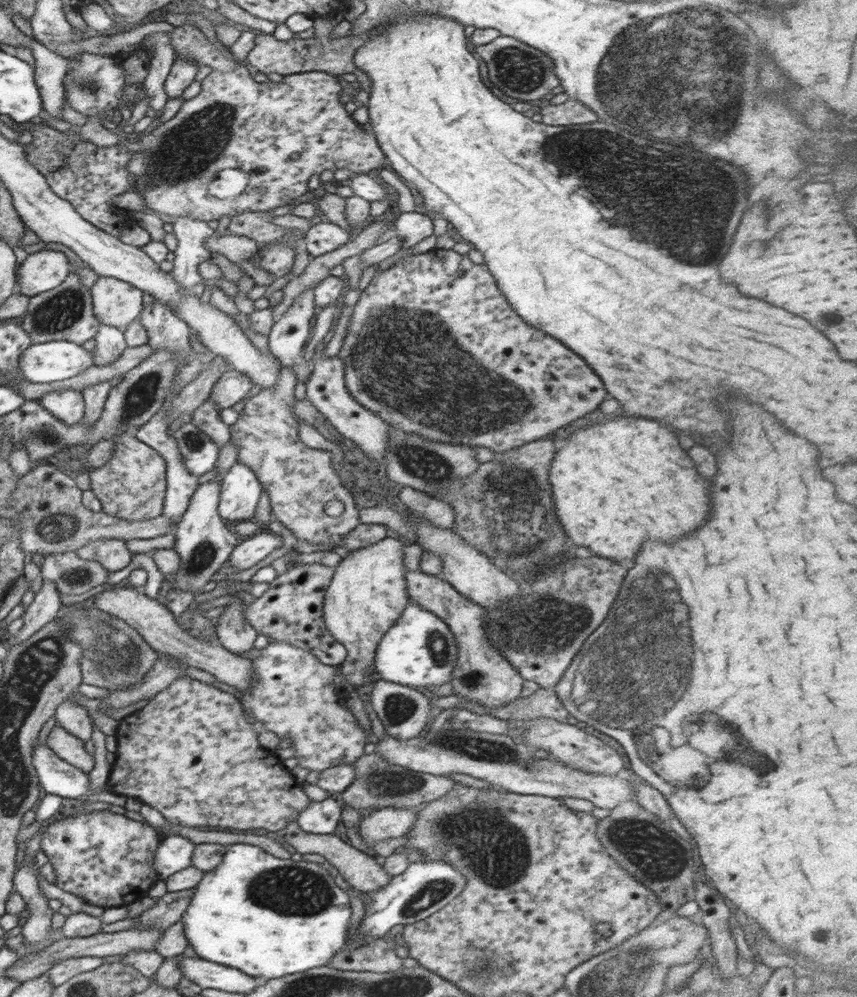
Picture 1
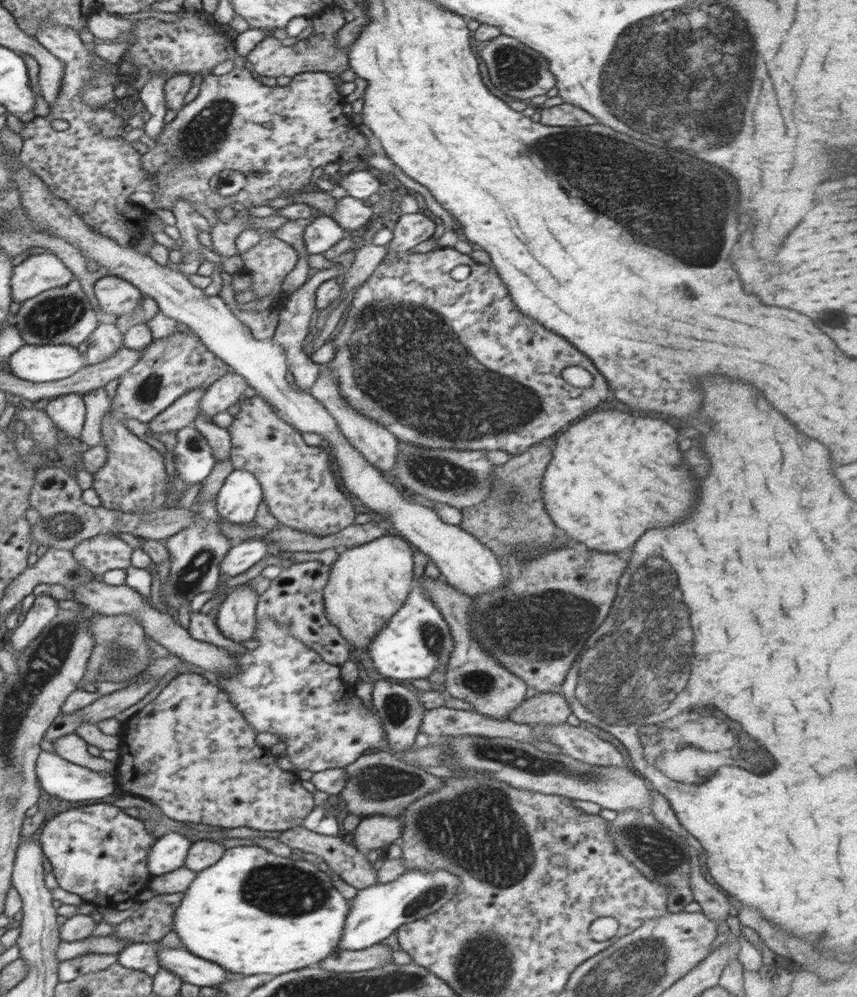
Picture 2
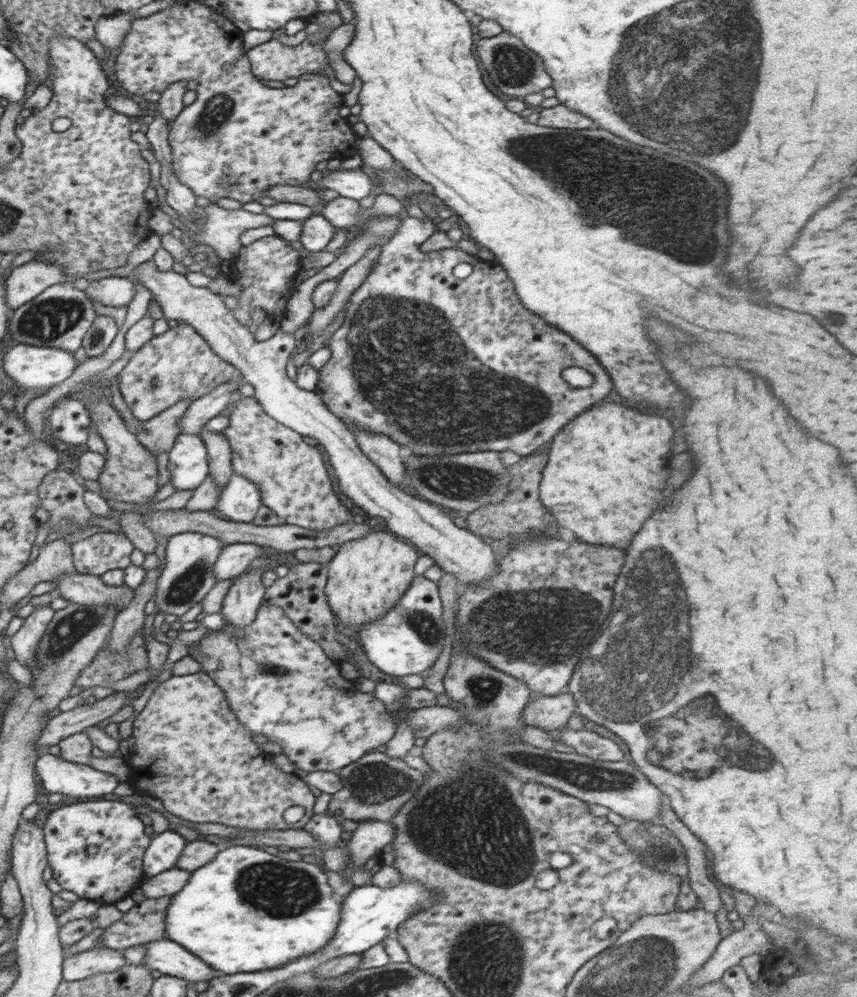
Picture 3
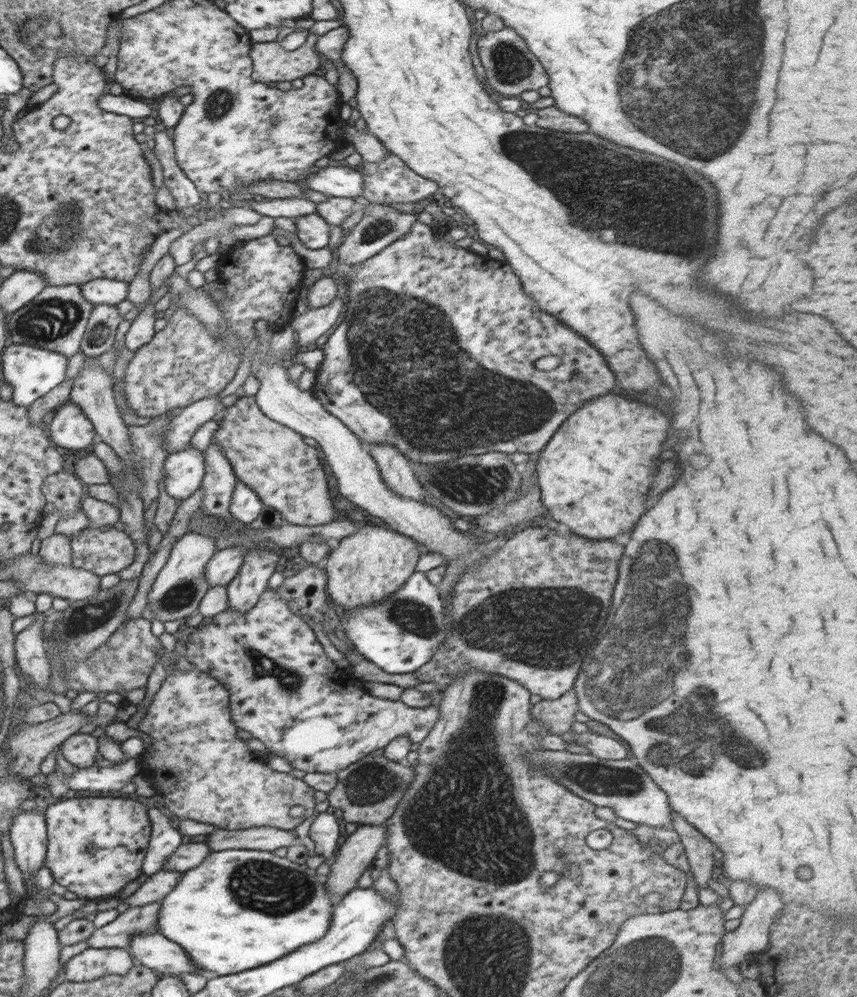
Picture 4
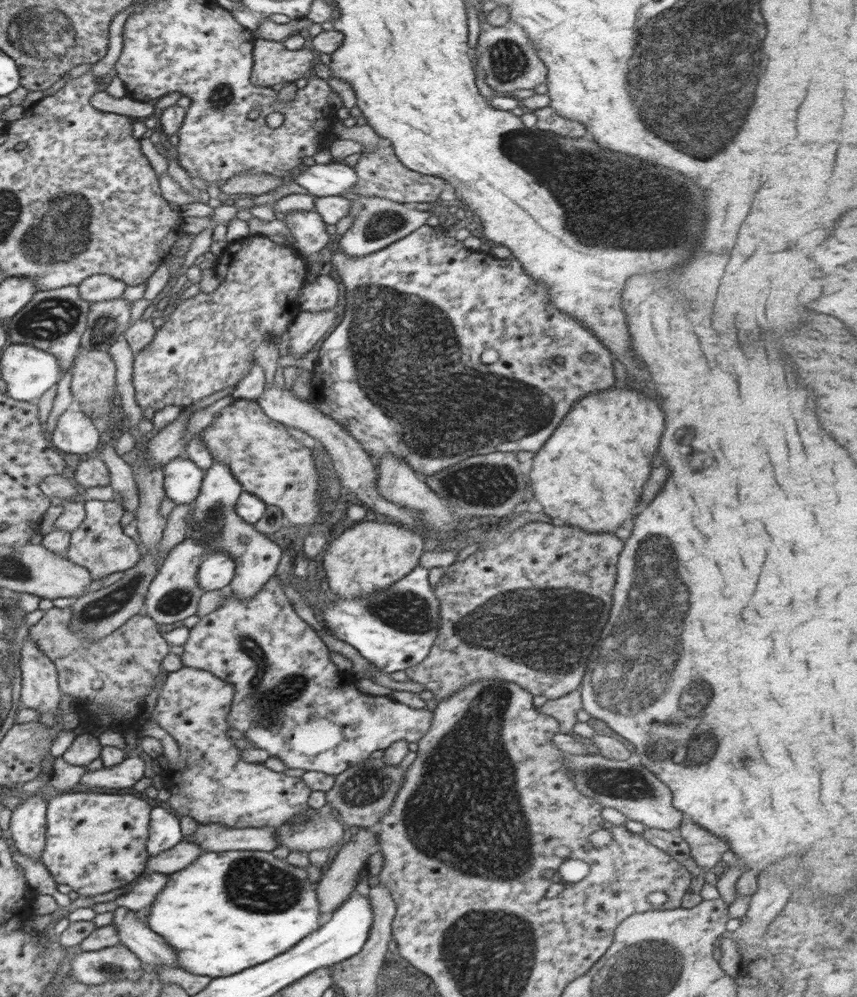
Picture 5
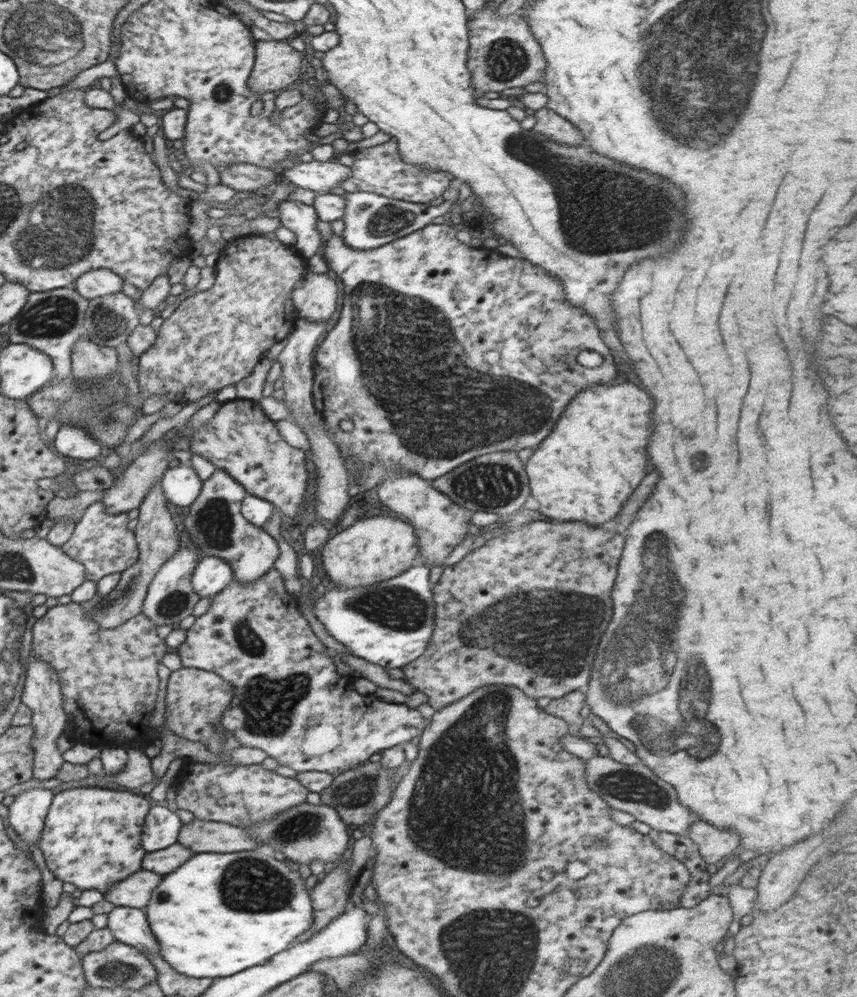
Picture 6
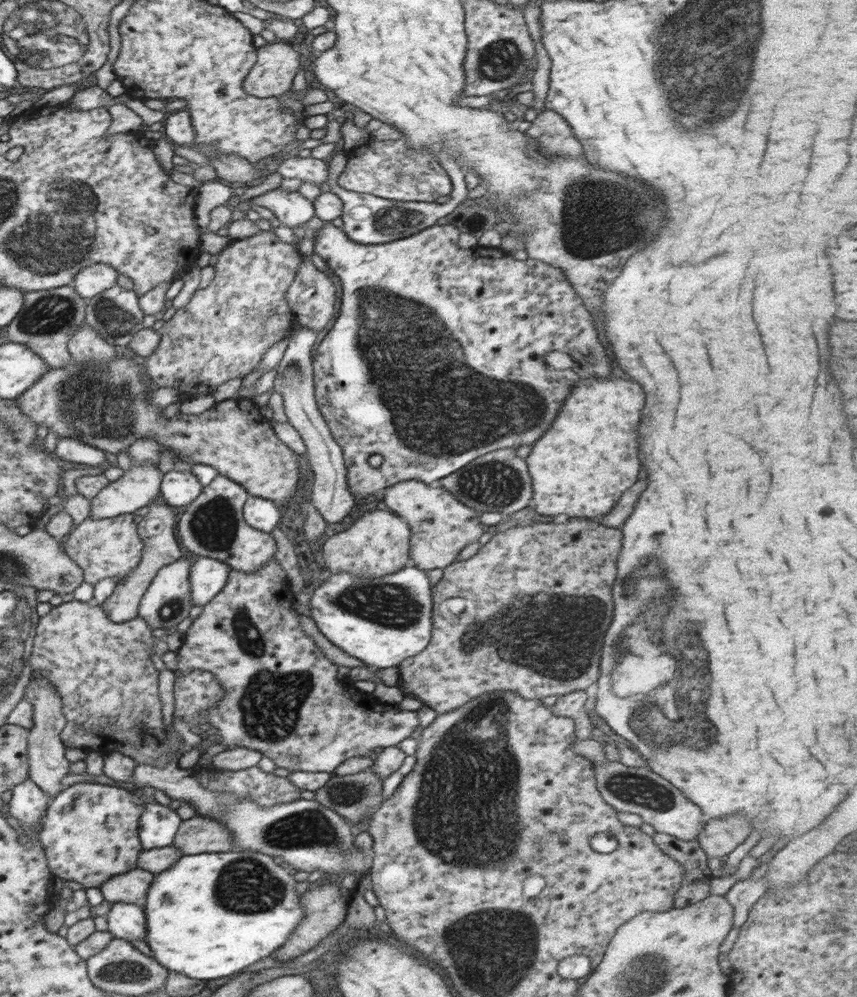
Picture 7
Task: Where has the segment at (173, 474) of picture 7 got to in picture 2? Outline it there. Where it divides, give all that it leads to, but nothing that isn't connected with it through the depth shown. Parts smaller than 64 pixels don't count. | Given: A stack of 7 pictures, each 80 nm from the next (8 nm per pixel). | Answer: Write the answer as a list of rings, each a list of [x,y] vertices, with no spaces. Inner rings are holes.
[[[193,425],[181,428],[176,436],[173,451],[176,474],[189,485],[202,482],[216,463],[213,448]]]

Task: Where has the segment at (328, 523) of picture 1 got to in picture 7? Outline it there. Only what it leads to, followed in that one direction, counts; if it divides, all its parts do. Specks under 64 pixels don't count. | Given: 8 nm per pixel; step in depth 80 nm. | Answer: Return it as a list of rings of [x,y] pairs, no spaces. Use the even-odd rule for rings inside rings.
[[[120,356],[117,359],[116,363],[113,365],[101,366],[98,367],[96,365],[89,365],[88,367],[81,368],[80,364],[76,364],[71,361],[69,366],[66,369],[49,369],[49,371],[44,375],[40,376],[40,380],[34,383],[32,387],[28,388],[18,399],[15,400],[15,404],[22,409],[24,414],[27,414],[36,424],[45,425],[50,430],[54,431],[58,438],[60,437],[74,437],[78,440],[83,440],[86,444],[90,446],[99,448],[100,450],[106,451],[109,457],[114,457],[121,450],[125,448],[129,448],[129,446],[135,440],[140,440],[142,437],[147,437],[148,435],[152,435],[159,444],[159,451],[163,450],[162,445],[165,447],[174,449],[176,452],[176,456],[182,457],[182,461],[188,464],[200,463],[207,464],[211,467],[214,467],[218,474],[227,476],[230,480],[241,484],[250,494],[250,496],[260,497],[263,499],[268,499],[274,502],[275,504],[288,504],[288,498],[296,492],[296,486],[298,484],[298,480],[300,480],[300,471],[298,471],[298,458],[299,454],[294,453],[292,449],[290,449],[281,439],[278,438],[276,433],[274,433],[273,423],[265,418],[265,416],[261,413],[261,409],[256,406],[252,400],[249,399],[230,399],[224,400],[213,406],[211,409],[204,411],[198,415],[186,415],[186,414],[177,414],[174,417],[166,418],[162,417],[162,411],[164,408],[156,407],[156,405],[150,404],[151,402],[151,393],[152,388],[148,387],[148,379],[146,376],[146,371],[144,368],[138,367],[138,360],[134,360],[134,362],[130,361],[122,361],[120,360]]]

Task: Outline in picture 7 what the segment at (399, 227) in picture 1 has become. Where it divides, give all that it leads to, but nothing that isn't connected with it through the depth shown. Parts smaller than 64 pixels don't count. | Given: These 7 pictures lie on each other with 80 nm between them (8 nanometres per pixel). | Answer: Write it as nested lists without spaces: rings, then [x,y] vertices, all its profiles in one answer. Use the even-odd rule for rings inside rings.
[[[332,221],[327,222],[320,231],[312,231],[312,235],[315,236],[314,254],[324,259],[328,267],[342,282],[340,314],[338,314],[332,330],[328,332],[328,335],[324,337],[313,353],[315,398],[334,440],[343,450],[347,466],[347,482],[350,492],[357,500],[364,498],[364,496],[371,496],[375,492],[384,492],[386,488],[390,488],[390,485],[405,480],[419,480],[428,484],[434,480],[440,480],[440,478],[460,470],[466,464],[470,464],[472,460],[493,450],[534,444],[534,440],[542,438],[542,434],[550,428],[550,424],[554,422],[565,397],[572,392],[578,381],[584,380],[584,378],[610,376],[612,362],[598,339],[592,314],[586,310],[583,300],[561,269],[534,259],[515,260],[500,248],[476,246],[469,250],[463,250],[458,245],[460,233],[456,226],[447,223],[425,228],[412,236],[390,243],[364,245],[354,243],[341,228],[332,225]],[[555,350],[570,354],[574,360],[573,365],[564,370],[556,370],[546,364],[545,356]],[[589,354],[596,357],[593,364],[588,364],[585,361],[585,356]],[[362,366],[368,368],[366,376],[360,374]],[[438,366],[442,366],[442,368],[438,368]],[[394,398],[404,398],[404,400],[394,400]],[[432,408],[434,408],[434,414],[432,414]]]

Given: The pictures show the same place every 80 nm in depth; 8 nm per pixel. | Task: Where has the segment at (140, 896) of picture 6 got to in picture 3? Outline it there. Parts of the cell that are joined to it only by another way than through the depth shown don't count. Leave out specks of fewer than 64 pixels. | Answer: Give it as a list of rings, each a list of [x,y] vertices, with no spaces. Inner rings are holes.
[[[172,868],[156,876],[145,878],[140,886],[146,895],[146,899],[172,897],[185,887],[189,878],[190,873],[188,871]]]

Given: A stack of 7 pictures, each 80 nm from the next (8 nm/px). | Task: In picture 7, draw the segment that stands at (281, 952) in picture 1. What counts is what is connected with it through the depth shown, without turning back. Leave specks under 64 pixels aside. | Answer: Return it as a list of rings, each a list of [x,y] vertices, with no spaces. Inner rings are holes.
[[[246,849],[244,852],[203,853],[182,856],[172,868],[154,878],[146,902],[148,934],[145,941],[155,959],[169,971],[209,981],[232,976],[276,952],[301,924],[305,908],[297,893],[298,882],[293,871],[276,864],[274,858],[263,852]]]

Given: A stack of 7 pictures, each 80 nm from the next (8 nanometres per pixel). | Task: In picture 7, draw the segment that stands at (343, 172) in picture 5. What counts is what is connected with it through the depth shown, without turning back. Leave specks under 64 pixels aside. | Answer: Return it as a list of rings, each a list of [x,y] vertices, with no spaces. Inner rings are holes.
[[[290,157],[278,165],[277,172],[283,178],[300,178],[303,183],[310,182],[316,186],[322,186],[328,182],[330,176],[330,166],[328,161],[317,158]]]

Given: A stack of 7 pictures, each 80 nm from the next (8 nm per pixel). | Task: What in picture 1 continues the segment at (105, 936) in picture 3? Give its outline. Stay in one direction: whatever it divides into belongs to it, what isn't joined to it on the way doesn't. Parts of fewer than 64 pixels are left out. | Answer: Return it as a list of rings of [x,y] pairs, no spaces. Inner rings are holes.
[[[195,887],[178,892],[167,892],[158,899],[156,905],[150,907],[138,918],[138,923],[132,929],[156,929],[162,932],[180,921],[188,906],[190,906]]]

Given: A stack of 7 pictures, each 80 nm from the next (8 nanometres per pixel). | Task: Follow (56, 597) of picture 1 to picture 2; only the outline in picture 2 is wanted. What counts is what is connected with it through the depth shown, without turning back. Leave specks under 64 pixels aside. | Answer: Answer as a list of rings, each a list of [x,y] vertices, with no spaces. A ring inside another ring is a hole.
[[[48,594],[37,596],[32,607],[22,616],[22,624],[19,624],[8,637],[11,650],[13,652],[24,650],[59,611],[56,597]]]

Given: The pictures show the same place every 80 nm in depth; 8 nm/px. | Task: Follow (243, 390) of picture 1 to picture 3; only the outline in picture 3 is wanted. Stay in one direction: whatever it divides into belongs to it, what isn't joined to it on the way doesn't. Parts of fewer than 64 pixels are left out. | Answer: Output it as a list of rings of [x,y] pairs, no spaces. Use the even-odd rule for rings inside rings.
[[[230,379],[230,382],[220,384],[210,394],[193,400],[180,419],[179,434],[188,433],[199,435],[201,428],[211,418],[220,415],[222,410],[226,410],[227,407],[233,404],[232,394],[234,393],[239,393],[239,388],[236,388],[233,379]]]

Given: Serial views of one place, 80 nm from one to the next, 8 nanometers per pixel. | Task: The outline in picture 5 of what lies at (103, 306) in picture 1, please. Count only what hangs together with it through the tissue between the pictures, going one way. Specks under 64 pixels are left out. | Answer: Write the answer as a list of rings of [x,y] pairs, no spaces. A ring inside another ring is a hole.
[[[96,274],[82,280],[77,288],[80,297],[92,303],[121,298],[127,285],[112,276]]]

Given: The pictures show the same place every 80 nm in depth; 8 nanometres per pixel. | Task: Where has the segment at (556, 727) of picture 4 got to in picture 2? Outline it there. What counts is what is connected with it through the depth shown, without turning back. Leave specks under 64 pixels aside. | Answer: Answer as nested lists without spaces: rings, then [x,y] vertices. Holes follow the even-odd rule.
[[[539,691],[512,709],[507,718],[509,722],[519,725],[554,724],[560,726],[567,722],[570,714],[571,708],[563,694]]]

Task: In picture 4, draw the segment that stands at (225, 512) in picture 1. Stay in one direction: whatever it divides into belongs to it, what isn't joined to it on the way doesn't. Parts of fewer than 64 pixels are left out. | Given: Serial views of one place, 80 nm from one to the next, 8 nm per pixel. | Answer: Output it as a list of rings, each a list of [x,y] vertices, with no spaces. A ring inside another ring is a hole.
[[[241,480],[236,481],[229,508],[235,521],[248,526],[253,520],[256,520],[262,505],[263,502],[254,490]]]

